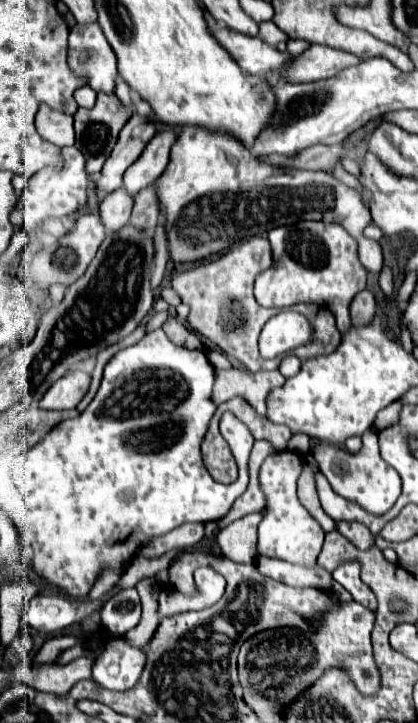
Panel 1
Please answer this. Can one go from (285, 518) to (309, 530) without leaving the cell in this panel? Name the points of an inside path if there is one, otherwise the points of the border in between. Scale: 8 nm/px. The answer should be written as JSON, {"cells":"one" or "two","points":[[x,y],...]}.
{"cells":"one","points":[[297,532]]}

